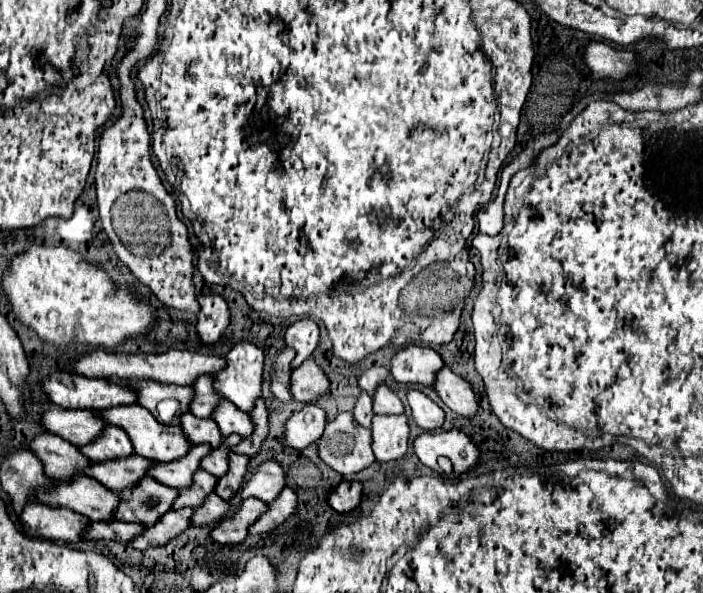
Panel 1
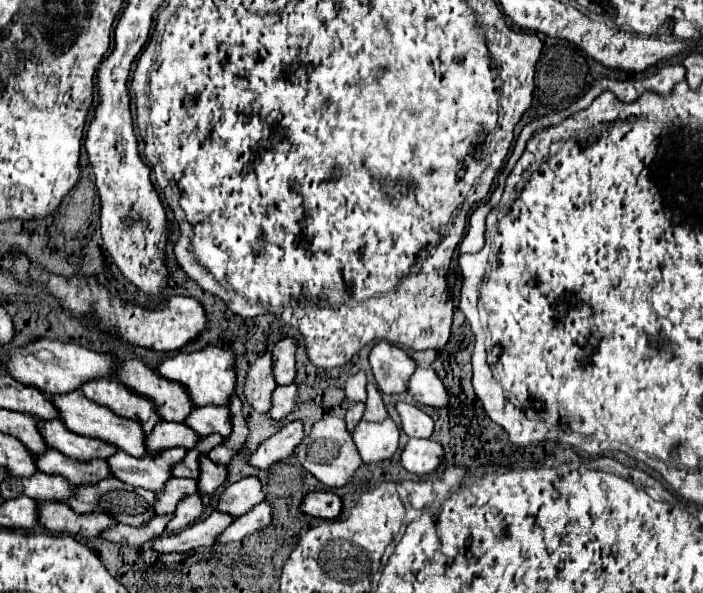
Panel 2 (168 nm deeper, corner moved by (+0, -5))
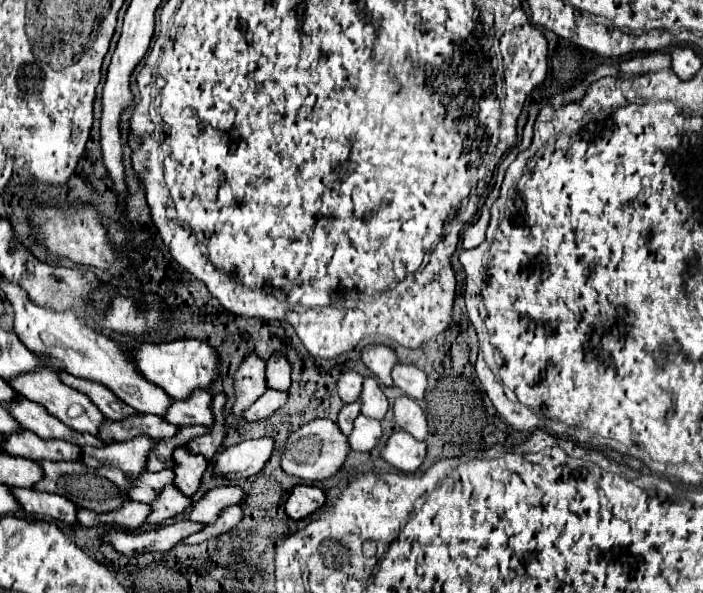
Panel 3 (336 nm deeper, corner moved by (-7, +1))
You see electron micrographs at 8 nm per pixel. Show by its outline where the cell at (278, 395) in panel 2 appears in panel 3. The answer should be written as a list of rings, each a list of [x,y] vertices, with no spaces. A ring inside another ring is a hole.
[[[268,389],[258,401],[254,401],[244,413],[242,413],[242,419],[254,423],[258,419],[266,419],[270,417],[276,409],[280,409],[288,399],[288,393],[276,393],[274,389]]]

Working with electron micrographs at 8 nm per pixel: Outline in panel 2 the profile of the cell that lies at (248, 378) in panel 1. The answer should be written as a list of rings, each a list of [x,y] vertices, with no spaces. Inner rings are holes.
[[[205,347],[197,353],[179,353],[175,357],[165,359],[157,367],[159,375],[179,381],[187,387],[189,397],[197,407],[203,405],[229,405],[231,395],[235,393],[235,383],[237,383],[237,367],[235,367],[235,353],[231,349],[223,347]]]

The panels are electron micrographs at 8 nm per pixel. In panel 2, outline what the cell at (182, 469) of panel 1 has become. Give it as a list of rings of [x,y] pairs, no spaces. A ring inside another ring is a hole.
[[[183,447],[163,449],[161,459],[133,459],[131,455],[125,455],[125,451],[117,451],[115,455],[109,457],[107,463],[113,471],[113,477],[133,487],[163,491],[167,481],[173,477],[171,467],[181,463],[185,455],[187,455],[187,449]]]

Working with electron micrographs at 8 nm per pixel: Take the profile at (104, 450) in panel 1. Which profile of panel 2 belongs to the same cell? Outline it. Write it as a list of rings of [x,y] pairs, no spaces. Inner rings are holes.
[[[59,419],[39,421],[39,427],[47,445],[61,451],[63,455],[69,455],[71,459],[109,459],[117,453],[117,447],[111,447],[111,443],[67,431],[67,427]]]

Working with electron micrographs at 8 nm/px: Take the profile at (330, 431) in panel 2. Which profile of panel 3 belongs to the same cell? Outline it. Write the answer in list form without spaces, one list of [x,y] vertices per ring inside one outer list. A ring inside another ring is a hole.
[[[314,419],[286,439],[284,451],[280,455],[280,467],[284,473],[300,477],[302,481],[320,481],[338,473],[338,469],[346,461],[348,451],[350,449],[346,443],[346,435],[340,433],[336,423],[332,423],[330,419]]]

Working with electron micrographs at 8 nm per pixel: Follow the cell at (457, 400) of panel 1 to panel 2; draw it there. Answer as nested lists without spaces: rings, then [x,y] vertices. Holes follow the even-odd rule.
[[[417,369],[415,375],[409,379],[409,393],[421,405],[429,407],[449,405],[449,393],[433,369]]]

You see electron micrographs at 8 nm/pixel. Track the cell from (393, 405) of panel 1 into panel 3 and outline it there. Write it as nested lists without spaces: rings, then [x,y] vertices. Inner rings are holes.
[[[372,377],[364,379],[360,403],[362,403],[360,413],[366,415],[366,417],[372,417],[372,419],[382,419],[386,415],[386,411],[388,411],[386,395],[380,391],[378,383]]]

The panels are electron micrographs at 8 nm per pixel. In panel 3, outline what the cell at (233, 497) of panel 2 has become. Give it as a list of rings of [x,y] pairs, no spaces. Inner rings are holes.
[[[234,485],[214,487],[200,501],[194,503],[194,507],[190,509],[186,519],[206,525],[208,521],[214,521],[220,515],[220,509],[238,505],[242,501],[244,501],[244,491],[240,487],[234,487]]]

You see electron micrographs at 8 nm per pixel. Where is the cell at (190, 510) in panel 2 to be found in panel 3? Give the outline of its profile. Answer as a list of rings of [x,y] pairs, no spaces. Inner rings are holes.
[[[166,485],[160,495],[152,501],[152,511],[148,515],[148,523],[162,523],[168,519],[174,519],[176,515],[180,515],[186,507],[190,505],[188,497],[180,497],[180,493],[176,493],[176,487]]]

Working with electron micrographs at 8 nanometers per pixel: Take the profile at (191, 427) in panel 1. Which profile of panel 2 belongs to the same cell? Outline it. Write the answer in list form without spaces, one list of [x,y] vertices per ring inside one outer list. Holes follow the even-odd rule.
[[[161,421],[149,435],[149,447],[153,447],[153,451],[171,449],[171,447],[191,449],[197,445],[197,441],[199,441],[199,435],[185,423]]]

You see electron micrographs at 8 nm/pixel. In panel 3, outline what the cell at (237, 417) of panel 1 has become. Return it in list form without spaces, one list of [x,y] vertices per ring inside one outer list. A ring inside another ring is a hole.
[[[194,389],[190,397],[176,399],[164,413],[164,419],[172,425],[212,425],[210,411],[212,395],[206,389]]]

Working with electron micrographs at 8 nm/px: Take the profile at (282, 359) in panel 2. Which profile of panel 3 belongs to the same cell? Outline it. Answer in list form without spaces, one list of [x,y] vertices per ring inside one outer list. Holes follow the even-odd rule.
[[[272,355],[266,361],[266,387],[268,389],[276,389],[276,391],[288,391],[290,387],[290,363],[286,359],[286,355]]]

